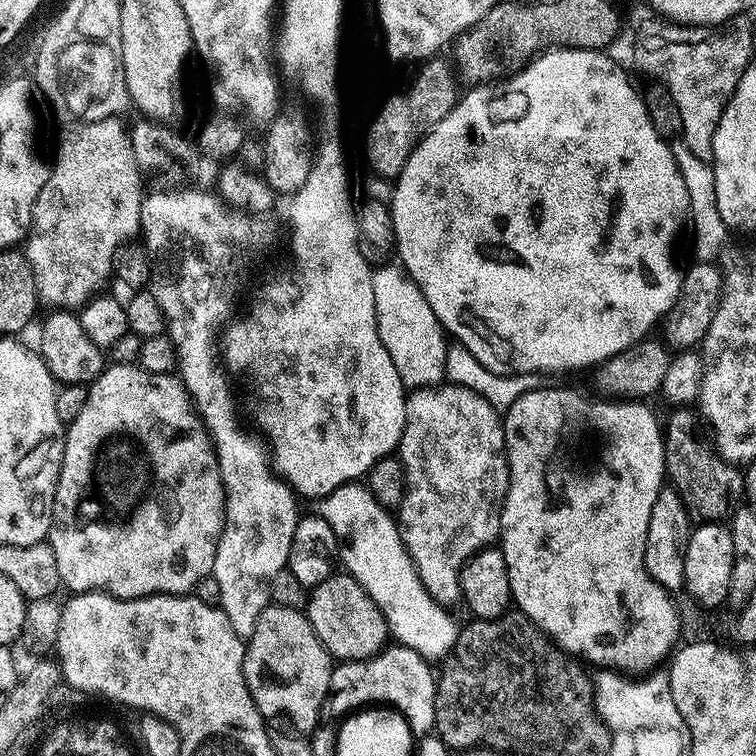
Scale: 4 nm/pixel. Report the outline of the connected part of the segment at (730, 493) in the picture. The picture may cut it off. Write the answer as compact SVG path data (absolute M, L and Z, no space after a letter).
M680 406L675 409L676 412L669 418L668 424L663 425L664 434L664 459L666 461L666 474L670 479L671 485L676 489L676 493L682 498L684 508L696 520L704 522L720 522L733 511L734 504L732 500L736 500L742 496L744 492L744 472L741 471L733 461L725 460L715 447L707 439L706 441L700 437L700 432L696 429L696 420L698 424L698 416L695 411L689 410L687 407Z

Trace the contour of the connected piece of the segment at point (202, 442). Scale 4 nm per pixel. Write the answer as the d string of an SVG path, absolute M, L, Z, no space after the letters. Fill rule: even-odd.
M109 363L104 371L100 373L100 377L93 380L90 387L87 389L86 395L83 397L84 405L80 408L80 413L72 420L72 425L67 425L64 434L64 453L62 454L62 462L60 463L60 477L56 483L56 493L54 494L54 506L52 507L52 529L48 532L47 543L51 544L54 550L54 562L58 562L58 574L60 575L61 585L66 589L69 588L69 593L79 594L81 592L107 592L109 596L117 596L119 600L138 600L141 596L183 596L191 593L195 589L198 582L202 582L202 578L206 578L212 574L214 566L214 558L218 550L218 542L220 535L224 529L224 481L220 478L220 468L216 464L216 454L211 444L208 434L205 432L203 425L200 423L195 411L193 403L187 392L184 391L184 385L179 379L172 374L150 374L144 368L136 364L113 364Z

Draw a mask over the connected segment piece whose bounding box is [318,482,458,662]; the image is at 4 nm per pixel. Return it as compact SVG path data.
M360 482L341 483L339 488L332 489L330 495L323 497L319 504L318 515L328 523L330 530L334 530L338 541L338 556L342 564L348 567L345 568L347 575L353 576L366 590L366 594L374 598L378 610L382 610L386 618L391 639L397 645L414 650L429 662L443 661L456 641L458 623L456 624L455 618L448 613L451 611L436 601L420 580L420 575L416 573L410 554L404 548L393 513L383 508L368 492L367 487Z

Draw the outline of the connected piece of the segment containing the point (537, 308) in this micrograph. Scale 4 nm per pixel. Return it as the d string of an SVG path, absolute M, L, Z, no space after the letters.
M554 48L546 52L541 52L522 71L515 72L513 76L507 77L502 83L493 87L491 89L493 92L489 96L489 85L477 84L469 87L467 89L468 93L465 96L463 93L457 99L456 105L417 144L416 149L410 154L406 166L401 170L400 175L395 177L390 201L392 225L394 226L394 234L396 235L395 255L397 257L400 255L401 261L399 260L399 263L402 265L404 271L407 272L409 278L420 287L422 294L426 298L426 302L430 302L430 310L434 310L434 314L438 318L438 322L444 327L445 333L455 343L466 346L466 350L470 350L470 354L474 354L474 358L478 358L478 362L482 362L482 366L486 366L486 370L494 370L501 374L511 374L513 372L545 374L544 372L568 372L571 368L590 367L589 369L591 369L593 366L599 366L604 361L609 360L614 354L618 354L622 350L629 348L632 344L637 344L638 341L645 339L651 333L648 331L656 323L657 327L667 317L672 307L676 305L676 299L680 296L682 272L679 267L676 269L676 264L672 261L672 243L675 242L676 235L680 232L680 227L683 224L685 227L686 221L690 216L686 182L682 182L682 174L674 162L674 154L672 153L669 141L665 137L660 136L658 130L654 130L654 126L650 122L650 114L644 105L643 95L638 91L638 88L636 92L635 86L628 81L627 74L610 57L604 55L608 54L591 48Z

